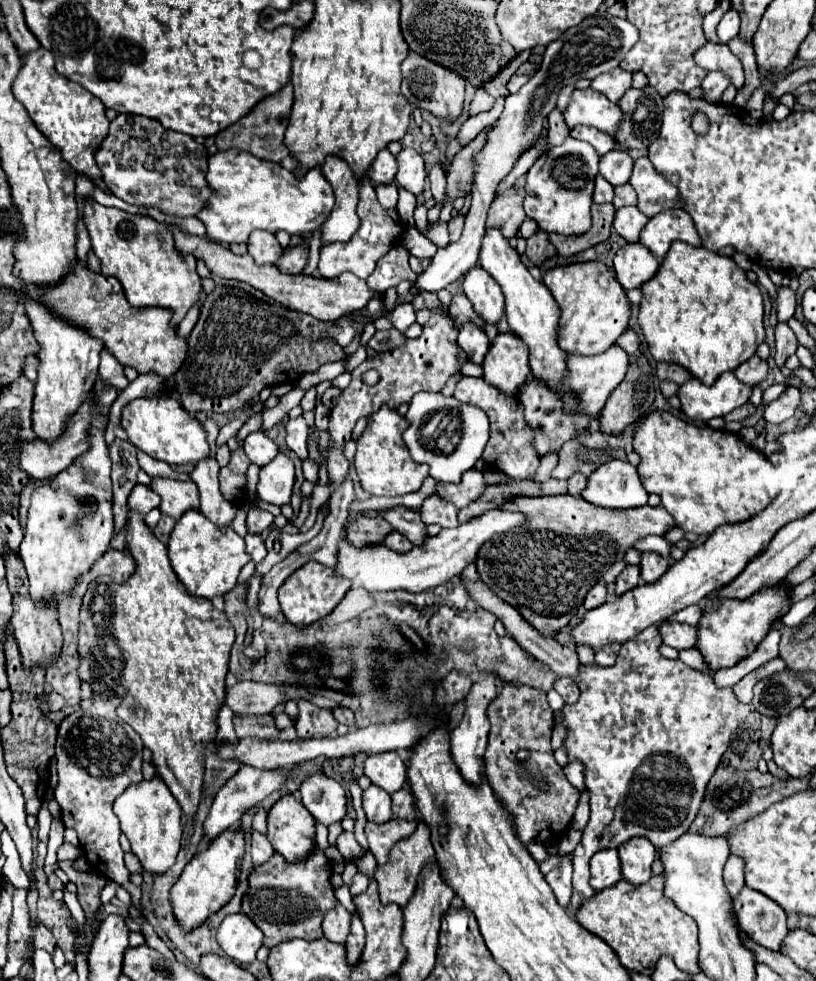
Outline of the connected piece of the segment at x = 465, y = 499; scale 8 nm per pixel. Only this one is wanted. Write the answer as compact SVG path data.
M470 469L464 473L462 481L458 485L450 485L450 483L438 483L436 485L436 495L446 501L446 503L452 503L456 505L458 509L464 509L466 505L470 505L472 501L476 501L482 491L486 489L486 483L484 483L484 475L476 469Z

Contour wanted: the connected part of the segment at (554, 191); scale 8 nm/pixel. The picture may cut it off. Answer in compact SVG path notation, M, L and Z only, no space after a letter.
M566 137L564 143L546 151L528 171L524 211L546 233L582 235L590 229L590 205L600 155L584 141Z

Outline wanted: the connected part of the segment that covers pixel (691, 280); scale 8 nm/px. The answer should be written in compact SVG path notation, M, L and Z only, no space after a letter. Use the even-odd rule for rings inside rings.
M674 241L670 253L666 255L666 261L662 261L660 265L660 261L642 243L626 243L614 257L614 271L618 283L626 291L642 287L638 325L652 359L658 363L680 365L704 385L712 385L722 373L734 371L740 363L750 359L756 353L756 347L766 337L762 323L764 319L762 293L754 283L748 281L746 273L730 257L722 257L704 247L694 249L692 245Z

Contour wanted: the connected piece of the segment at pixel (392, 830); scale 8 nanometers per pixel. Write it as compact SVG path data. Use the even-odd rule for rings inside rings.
M390 819L388 823L366 823L366 837L370 843L370 853L376 857L376 863L382 865L390 853L390 849L394 847L394 843L398 843L400 839L408 837L410 833L414 833L416 829L416 821L402 821L402 819Z

